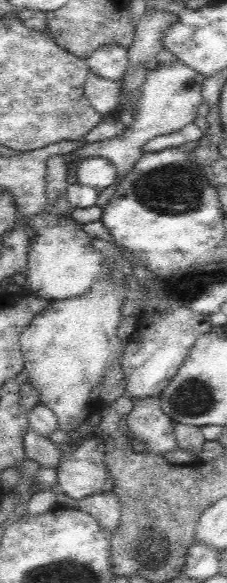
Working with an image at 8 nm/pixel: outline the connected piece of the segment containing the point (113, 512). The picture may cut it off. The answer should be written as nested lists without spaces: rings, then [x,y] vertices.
[[[114,492],[95,493],[90,497],[77,500],[77,505],[80,511],[90,514],[102,529],[114,531],[118,527],[121,503]]]

